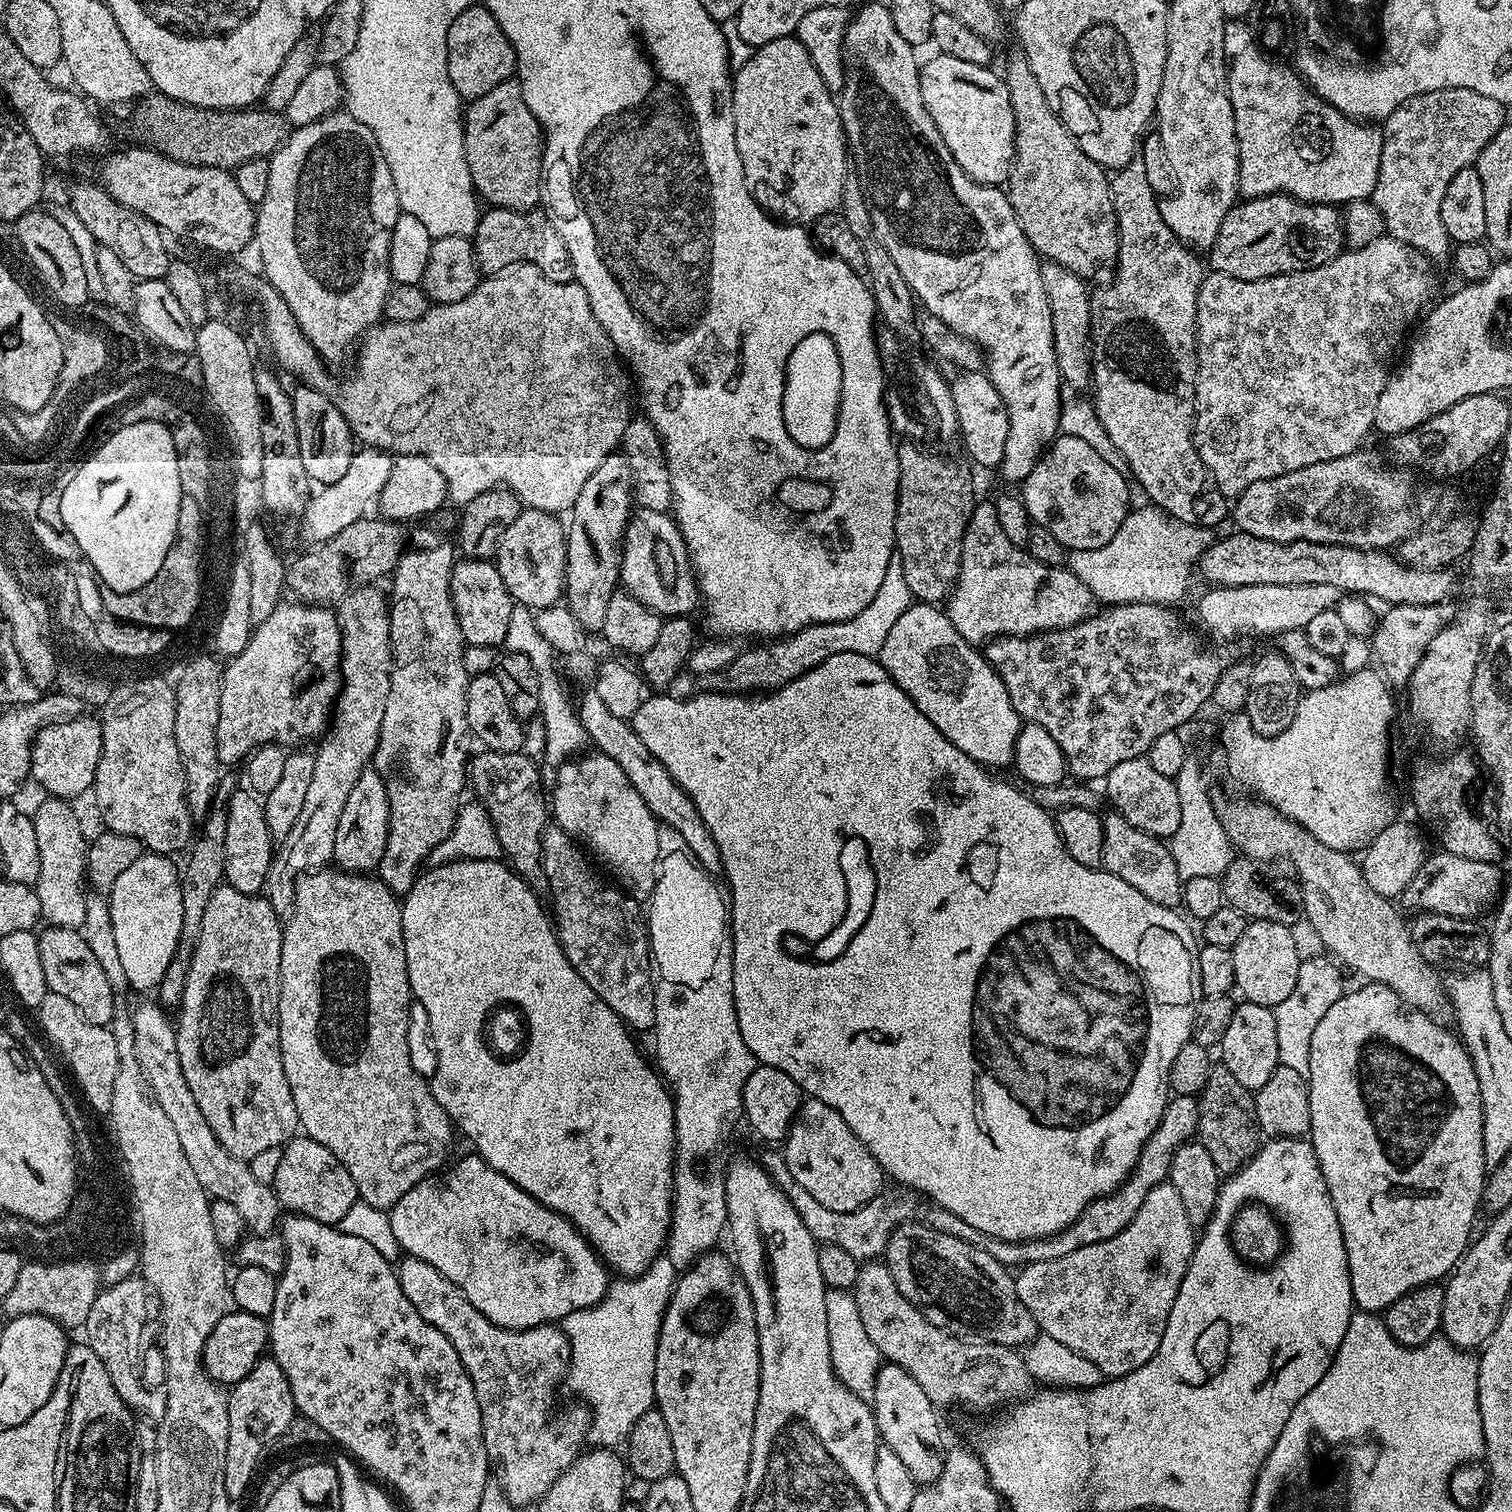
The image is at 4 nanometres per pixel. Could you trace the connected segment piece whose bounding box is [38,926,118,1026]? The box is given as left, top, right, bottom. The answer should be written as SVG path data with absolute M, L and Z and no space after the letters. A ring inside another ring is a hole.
M45 927L45 932L41 931L38 935L38 955L42 957L42 970L46 973L46 986L54 994L62 994L73 1006L78 1006L82 1014L90 1022L95 1024L111 1025L112 1017L118 1011L118 994L113 991L109 980L106 979L106 973L103 972L98 958L94 958L94 950L86 946L86 938L83 931L74 928L54 928Z

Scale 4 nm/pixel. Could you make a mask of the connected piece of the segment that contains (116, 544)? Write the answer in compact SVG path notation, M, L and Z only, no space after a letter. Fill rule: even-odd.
M153 422L136 424L136 428L124 428L124 433L109 443L89 468L80 472L68 490L68 496L64 496L64 520L72 532L76 532L76 540L84 544L84 552L96 560L105 589L136 588L136 584L144 584L144 580L148 580L148 576L152 576L152 572L162 568L162 562L166 562L166 554L176 541L178 510L184 497L173 447L170 428L156 428Z

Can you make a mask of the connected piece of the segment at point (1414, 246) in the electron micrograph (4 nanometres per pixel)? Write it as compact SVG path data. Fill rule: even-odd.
M1465 88L1430 90L1398 106L1394 114L1382 121L1382 162L1378 166L1376 188L1370 197L1372 204L1378 206L1382 214L1385 233L1421 257L1440 260L1445 255L1445 259L1450 252L1446 226L1442 226L1442 197L1446 194L1446 186L1450 186L1450 178L1454 178L1458 170L1466 170L1475 165L1486 142L1490 142L1490 138L1494 138L1494 134L1498 134L1505 123L1506 110L1501 104L1494 102L1494 98L1486 98Z

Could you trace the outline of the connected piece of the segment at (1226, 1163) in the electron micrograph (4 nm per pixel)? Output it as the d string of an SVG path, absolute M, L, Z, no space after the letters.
M1222 1066L1213 1067L1210 1078L1206 1082L1204 1091L1198 1097L1200 1105L1200 1126L1198 1129L1198 1141L1210 1154L1211 1161L1221 1174L1239 1172L1262 1147L1262 1133L1256 1117L1256 1097L1242 1082L1234 1079L1234 1074Z

